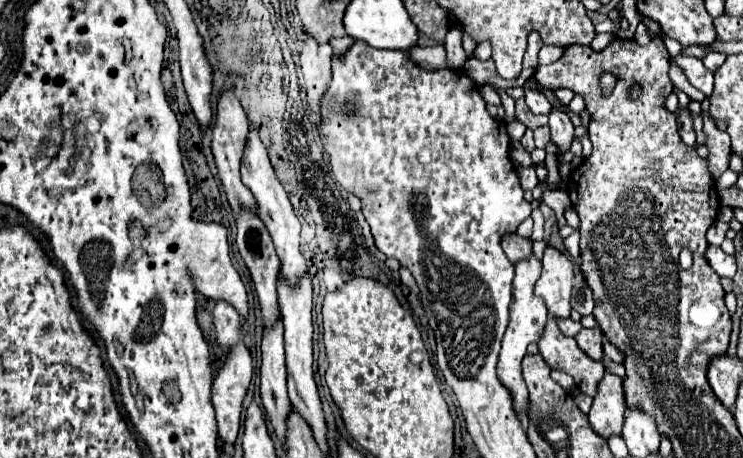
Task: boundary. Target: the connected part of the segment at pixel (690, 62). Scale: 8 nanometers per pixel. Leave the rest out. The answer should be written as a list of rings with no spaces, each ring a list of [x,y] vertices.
[[[673,57],[673,63],[677,63],[685,75],[689,77],[691,85],[697,87],[699,91],[703,91],[707,97],[713,93],[713,73],[707,71],[701,63],[701,59],[693,59],[693,57]]]

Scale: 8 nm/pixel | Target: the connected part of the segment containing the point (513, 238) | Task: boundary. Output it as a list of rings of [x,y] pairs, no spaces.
[[[511,233],[511,235],[505,235],[503,241],[503,251],[505,255],[513,261],[513,263],[519,263],[521,259],[527,259],[529,255],[533,255],[531,251],[531,241],[529,239],[521,239],[517,233]]]

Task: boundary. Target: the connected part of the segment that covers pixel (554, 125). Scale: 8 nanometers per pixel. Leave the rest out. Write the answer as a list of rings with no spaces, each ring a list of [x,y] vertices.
[[[553,107],[553,111],[549,113],[549,127],[551,127],[551,141],[559,147],[559,153],[567,151],[573,139],[571,117],[565,111]]]

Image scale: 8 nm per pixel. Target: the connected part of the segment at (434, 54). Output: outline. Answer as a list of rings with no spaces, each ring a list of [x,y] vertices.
[[[444,45],[415,46],[407,51],[409,59],[413,59],[423,69],[445,69],[447,67],[446,51]]]

